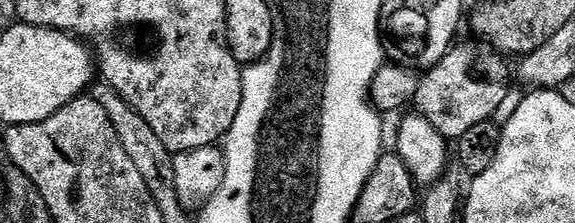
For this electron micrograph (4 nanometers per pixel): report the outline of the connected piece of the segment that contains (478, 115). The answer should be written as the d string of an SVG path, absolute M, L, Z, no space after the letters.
M487 42L459 43L421 78L414 100L415 110L425 115L449 141L459 141L474 125L491 120L510 86L509 60L505 56L493 51Z

